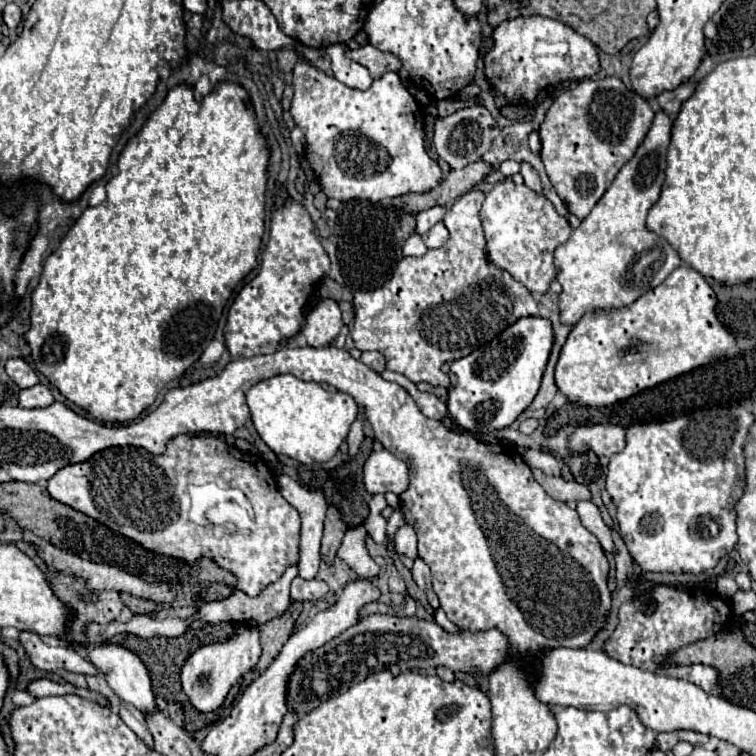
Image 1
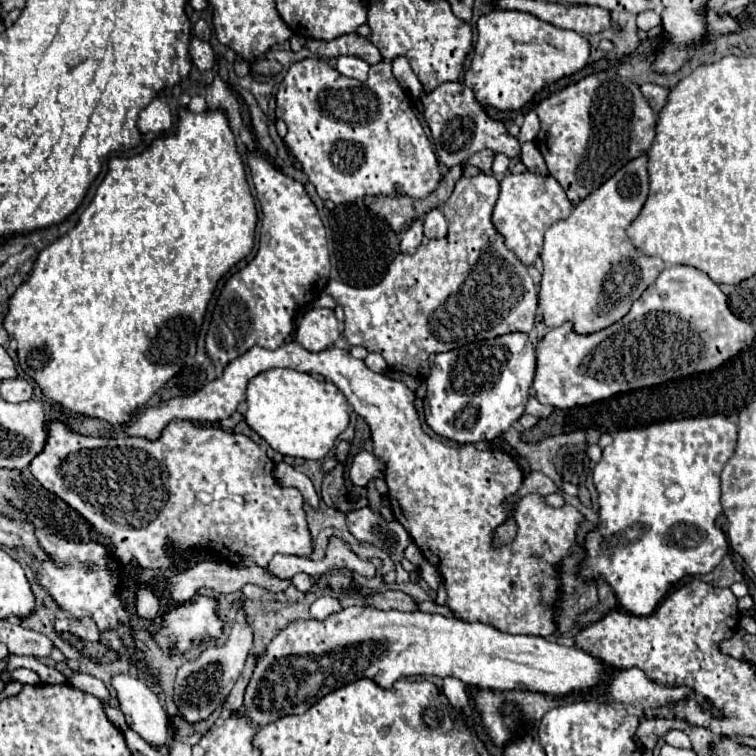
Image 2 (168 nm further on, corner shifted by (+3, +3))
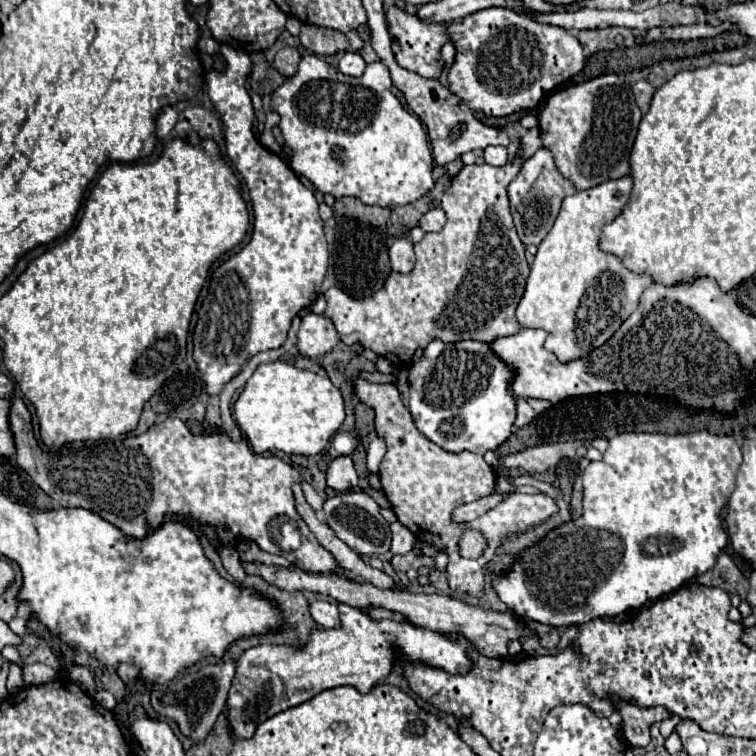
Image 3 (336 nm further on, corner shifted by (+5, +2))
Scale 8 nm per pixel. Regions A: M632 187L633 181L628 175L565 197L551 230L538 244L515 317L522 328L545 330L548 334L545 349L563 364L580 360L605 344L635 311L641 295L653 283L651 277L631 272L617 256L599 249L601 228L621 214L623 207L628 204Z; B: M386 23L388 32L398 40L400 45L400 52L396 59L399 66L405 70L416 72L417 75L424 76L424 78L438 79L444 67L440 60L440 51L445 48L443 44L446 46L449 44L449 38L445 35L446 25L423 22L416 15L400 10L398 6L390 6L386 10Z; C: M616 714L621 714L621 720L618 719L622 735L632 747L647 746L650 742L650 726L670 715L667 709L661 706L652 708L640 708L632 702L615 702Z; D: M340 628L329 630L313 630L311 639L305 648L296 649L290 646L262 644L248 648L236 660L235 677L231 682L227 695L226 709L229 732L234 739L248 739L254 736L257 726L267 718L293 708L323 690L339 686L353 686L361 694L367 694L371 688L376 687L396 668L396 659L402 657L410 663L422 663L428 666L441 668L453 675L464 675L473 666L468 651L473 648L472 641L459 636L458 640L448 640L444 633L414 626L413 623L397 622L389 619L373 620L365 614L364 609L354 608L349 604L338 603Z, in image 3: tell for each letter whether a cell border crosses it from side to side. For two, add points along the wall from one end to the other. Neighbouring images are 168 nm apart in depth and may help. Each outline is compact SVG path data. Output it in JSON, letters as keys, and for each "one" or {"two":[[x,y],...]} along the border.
{"A":"one","B":"one","C":"one","D":"one"}

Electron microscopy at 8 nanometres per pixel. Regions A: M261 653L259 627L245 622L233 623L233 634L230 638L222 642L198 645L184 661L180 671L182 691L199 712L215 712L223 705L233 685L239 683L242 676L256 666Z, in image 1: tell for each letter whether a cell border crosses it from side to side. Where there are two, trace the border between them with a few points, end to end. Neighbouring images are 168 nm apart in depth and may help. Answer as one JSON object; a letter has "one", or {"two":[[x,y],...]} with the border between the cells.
{"A":"one"}

